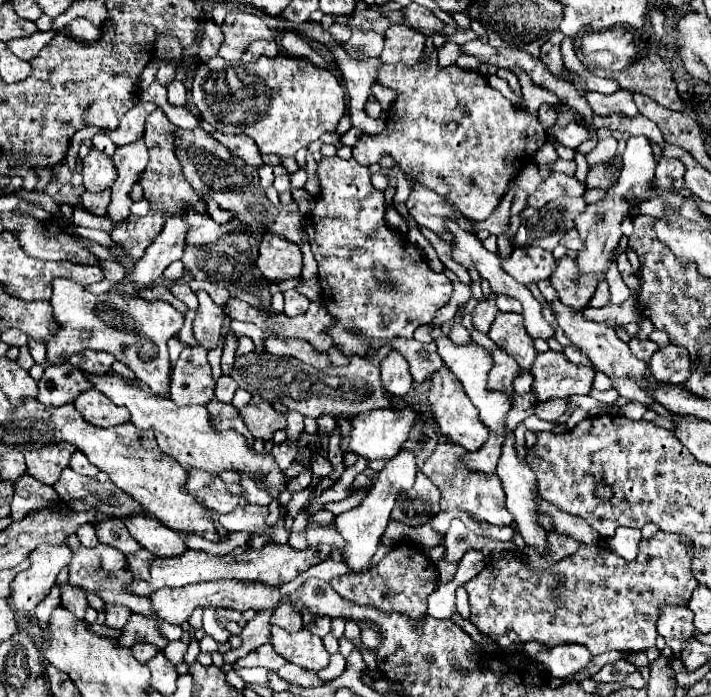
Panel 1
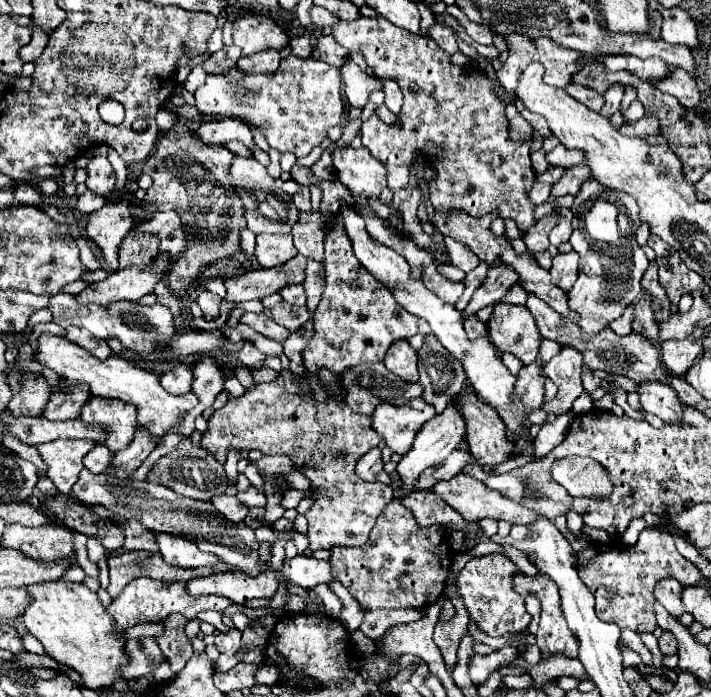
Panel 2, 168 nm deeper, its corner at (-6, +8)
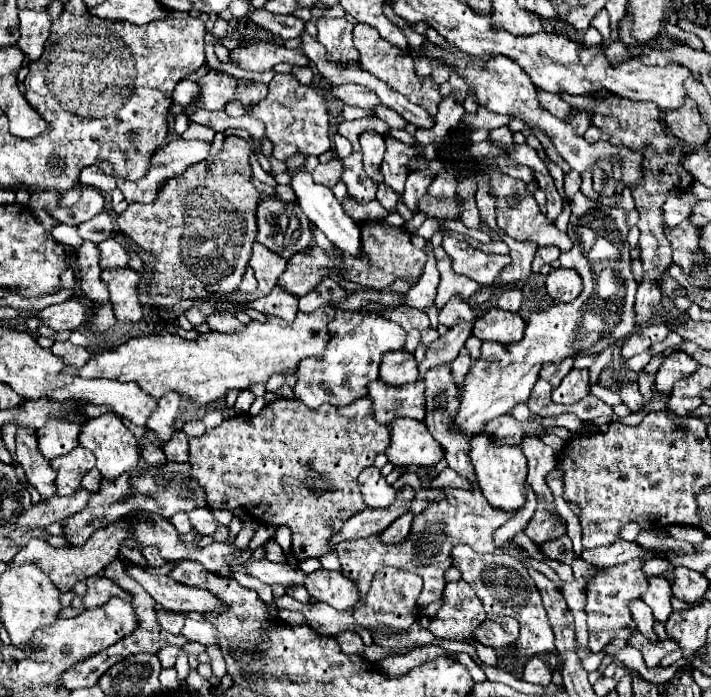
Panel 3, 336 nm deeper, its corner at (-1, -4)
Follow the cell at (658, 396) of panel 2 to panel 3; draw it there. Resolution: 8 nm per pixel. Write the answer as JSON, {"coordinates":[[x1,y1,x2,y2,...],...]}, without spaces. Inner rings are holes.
{"coordinates":[[625,380,619,388,619,396,623,400,623,404,631,410,631,412,639,412,641,410,641,402,643,402,643,396,639,392,639,386,635,380]]}

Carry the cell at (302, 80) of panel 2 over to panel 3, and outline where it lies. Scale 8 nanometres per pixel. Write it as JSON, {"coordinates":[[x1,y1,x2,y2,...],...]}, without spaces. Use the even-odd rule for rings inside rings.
{"coordinates":[[275,74,269,84,269,94,261,104,253,106,251,116,265,124,269,140,275,144,273,158,287,162,295,152,303,152,307,156,321,156,331,150,329,136,329,114,325,108,325,94,330,94,335,88,313,88,299,84,291,74]]}

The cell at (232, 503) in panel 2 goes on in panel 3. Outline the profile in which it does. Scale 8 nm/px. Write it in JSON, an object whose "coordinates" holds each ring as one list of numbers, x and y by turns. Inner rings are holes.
{"coordinates":[[209,508,191,510,189,512,189,522,191,522,193,530,197,530,201,536,211,536,219,526,219,522,215,520,215,516,213,516,213,512]]}

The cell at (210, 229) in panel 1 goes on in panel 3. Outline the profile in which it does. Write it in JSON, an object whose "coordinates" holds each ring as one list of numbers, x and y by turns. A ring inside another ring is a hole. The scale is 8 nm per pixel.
{"coordinates":[[107,238,97,244,99,248,99,266,107,268,125,268,129,264,129,250,121,246,115,238]]}

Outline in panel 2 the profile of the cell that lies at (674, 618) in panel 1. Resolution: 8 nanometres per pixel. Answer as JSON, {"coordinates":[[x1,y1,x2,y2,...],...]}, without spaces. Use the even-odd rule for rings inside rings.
{"coordinates":[[664,578,658,582,656,590,654,590,654,596,656,600,674,616,674,618,680,618,684,614,684,606,680,602,680,592,682,592,682,586,672,580,672,578]]}

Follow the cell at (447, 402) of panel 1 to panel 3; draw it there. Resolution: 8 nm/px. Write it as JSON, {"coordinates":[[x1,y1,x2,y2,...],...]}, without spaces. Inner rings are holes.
{"coordinates":[[479,434,471,440,471,462,477,472,479,488,493,508,499,508,503,512,517,512,523,508,527,494,527,458,519,446,497,446,487,434]]}

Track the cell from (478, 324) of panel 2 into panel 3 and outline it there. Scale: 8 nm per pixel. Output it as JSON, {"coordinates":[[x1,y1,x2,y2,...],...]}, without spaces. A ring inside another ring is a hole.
{"coordinates":[[463,348,463,350,459,352,459,356,451,362,453,380,455,380,455,384,457,384,457,386,463,382,463,376,469,372,469,366,471,366,471,356,469,356,467,348]]}

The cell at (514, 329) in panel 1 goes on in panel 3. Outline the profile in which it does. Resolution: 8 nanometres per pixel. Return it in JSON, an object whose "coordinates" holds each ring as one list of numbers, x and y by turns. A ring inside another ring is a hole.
{"coordinates":[[489,308,473,324,473,336,479,340,495,340,503,344,519,342,525,332,525,322,517,312]]}

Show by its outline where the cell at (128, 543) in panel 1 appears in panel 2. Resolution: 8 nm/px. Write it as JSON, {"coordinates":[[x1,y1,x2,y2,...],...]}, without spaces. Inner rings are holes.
{"coordinates":[[124,526,124,550,148,550,148,552,158,552,158,544,154,540,154,534,140,526]]}

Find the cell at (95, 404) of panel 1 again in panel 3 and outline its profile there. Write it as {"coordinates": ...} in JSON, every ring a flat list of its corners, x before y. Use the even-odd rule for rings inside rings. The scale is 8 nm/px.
{"coordinates":[[103,414,99,418,91,418,79,434,79,444,87,450,91,450,97,458,97,468,105,480,117,480,121,474,129,474,131,468,139,464,139,450,137,440,129,432,129,428,123,426,123,422,115,414]]}

